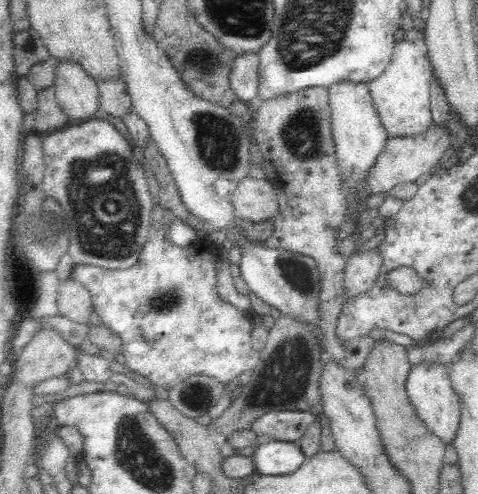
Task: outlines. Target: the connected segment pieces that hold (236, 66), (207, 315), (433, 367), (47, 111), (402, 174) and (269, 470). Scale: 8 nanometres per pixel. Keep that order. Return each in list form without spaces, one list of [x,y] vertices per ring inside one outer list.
[[[259,53],[237,55],[229,76],[230,86],[238,100],[256,101],[259,85]]]
[[[153,208],[149,238],[135,266],[115,270],[76,265],[71,278],[89,290],[99,321],[121,338],[124,364],[128,369],[168,391],[196,374],[210,376],[224,386],[233,386],[245,371],[252,372],[260,355],[252,344],[249,314],[222,301],[218,295],[216,264],[221,254],[218,237],[198,238],[191,246],[178,247],[167,240],[164,232],[164,226],[158,223],[158,210]]]
[[[424,361],[415,364],[406,378],[406,391],[424,424],[442,441],[442,444],[452,443],[459,429],[461,404],[459,396],[451,384],[447,365]]]
[[[53,87],[37,91],[37,105],[32,113],[35,118],[35,133],[59,129],[68,119],[56,102]]]
[[[431,123],[428,130],[416,136],[401,136],[388,138],[382,152],[374,161],[368,173],[366,188],[369,194],[389,193],[394,186],[402,182],[416,182],[422,174],[432,173],[438,168],[440,158],[444,156],[446,148],[451,146],[450,133],[446,124]]]
[[[296,441],[261,444],[252,457],[257,475],[285,475],[294,472],[306,460]]]

